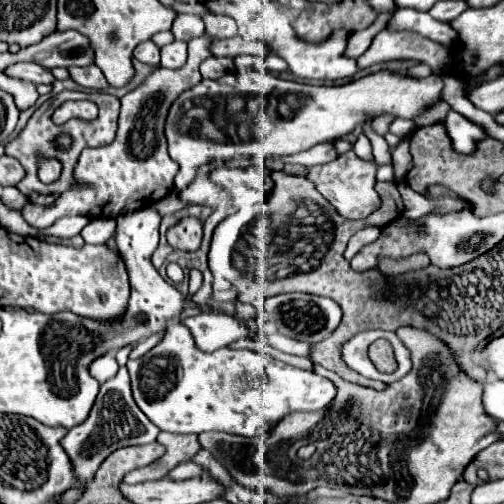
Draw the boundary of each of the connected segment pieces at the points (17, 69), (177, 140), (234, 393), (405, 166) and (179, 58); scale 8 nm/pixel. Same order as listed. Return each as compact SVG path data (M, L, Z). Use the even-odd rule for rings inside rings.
M33 62L13 64L5 72L13 78L21 78L21 80L27 80L33 84L53 84L55 82L55 76L47 68L41 68L39 64L33 64Z
M235 70L217 80L201 80L175 100L165 124L169 156L181 164L175 188L183 190L191 184L197 168L209 160L227 162L239 156L275 158L297 154L319 142L339 140L355 126L383 114L415 120L441 100L441 90L443 80L437 74L413 78L393 70L379 70L343 86L299 84L257 70Z
M171 320L167 324L165 338L151 352L141 356L139 360L129 360L127 370L131 374L131 390L137 406L161 430L173 430L177 434L201 434L215 430L243 436L265 436L287 414L323 410L333 402L337 394L337 386L329 378L323 378L311 370L289 366L279 360L273 360L273 366L269 366L269 360L253 350L219 348L211 354L205 354L195 346L191 332L187 332L187 328L179 324L179 320Z
M402 138L392 151L393 169L397 179L403 179L413 167L412 156L409 151L409 139Z
M173 40L171 44L161 48L161 66L165 68L181 68L187 60L187 42Z

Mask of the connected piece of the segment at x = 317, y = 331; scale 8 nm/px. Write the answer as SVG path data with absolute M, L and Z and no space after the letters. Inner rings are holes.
M295 292L295 294L279 294L273 298L267 298L265 312L273 320L279 334L301 340L301 342L309 342L309 344L317 344L323 338L327 338L341 322L339 304L335 304L333 300L321 298L321 296L313 296L313 294L297 294Z

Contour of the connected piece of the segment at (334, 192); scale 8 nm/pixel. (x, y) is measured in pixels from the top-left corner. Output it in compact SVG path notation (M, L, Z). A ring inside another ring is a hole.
M345 152L339 158L335 158L333 162L327 164L319 164L319 166L311 166L307 168L305 178L311 180L317 188L317 192L343 216L349 220L363 220L369 214L373 214L379 208L379 196L373 190L375 186L375 170L377 164L375 162L365 162L361 160L355 152Z

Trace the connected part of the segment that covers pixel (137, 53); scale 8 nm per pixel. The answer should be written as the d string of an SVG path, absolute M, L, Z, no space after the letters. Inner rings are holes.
M145 40L135 46L133 58L141 60L145 64L151 64L151 66L159 66L159 48L151 40Z

